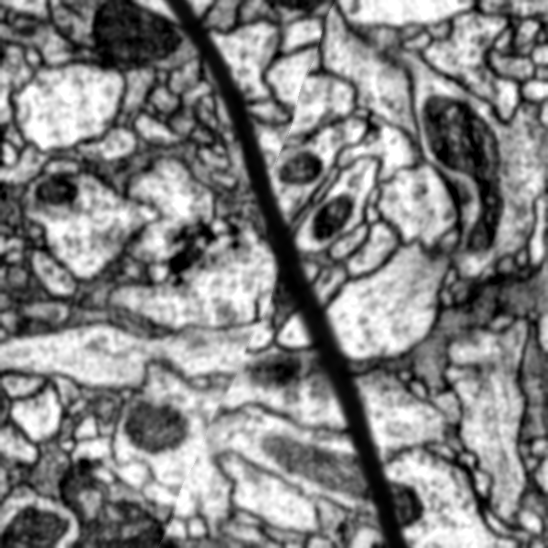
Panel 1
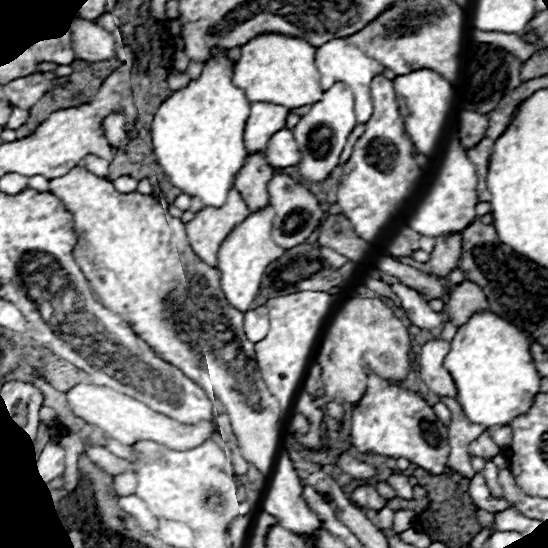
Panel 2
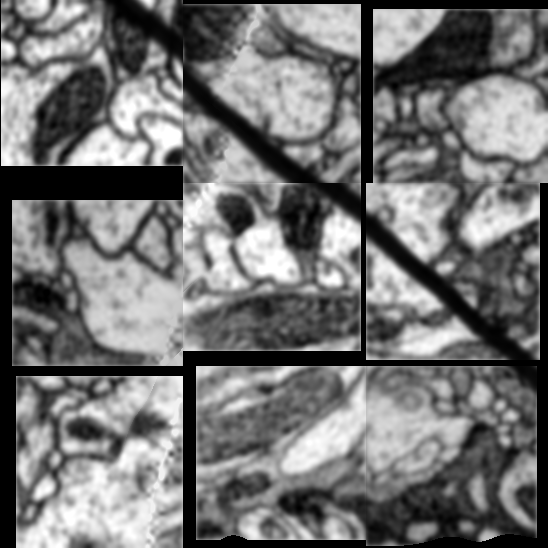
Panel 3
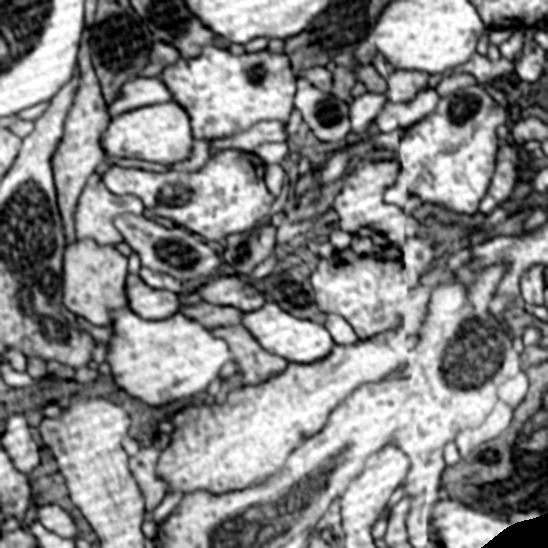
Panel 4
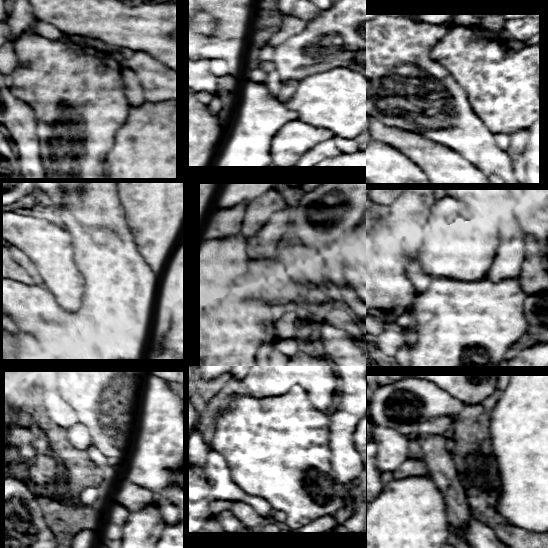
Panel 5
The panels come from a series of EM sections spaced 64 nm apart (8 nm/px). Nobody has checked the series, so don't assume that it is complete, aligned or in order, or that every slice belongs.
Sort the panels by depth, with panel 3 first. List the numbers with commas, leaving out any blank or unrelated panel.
3, 2, 1, 4, 5

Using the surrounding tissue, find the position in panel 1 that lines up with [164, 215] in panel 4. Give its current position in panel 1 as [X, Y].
[319, 184]

